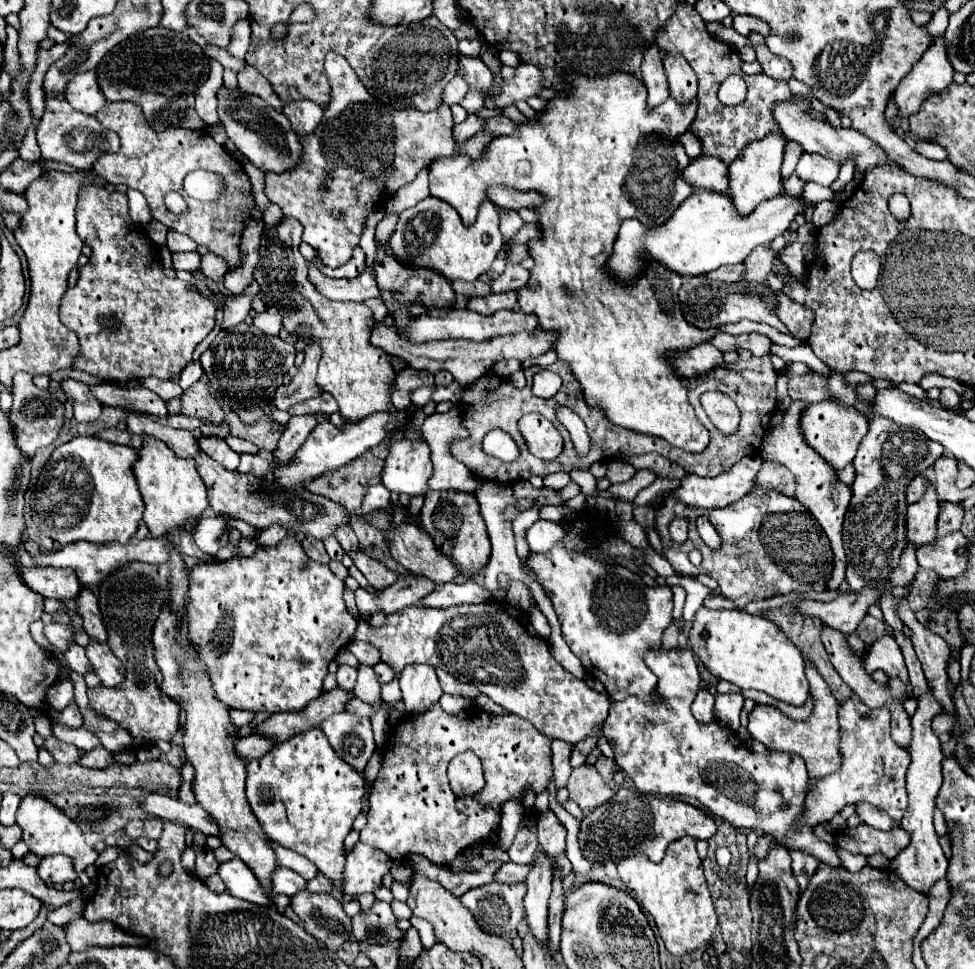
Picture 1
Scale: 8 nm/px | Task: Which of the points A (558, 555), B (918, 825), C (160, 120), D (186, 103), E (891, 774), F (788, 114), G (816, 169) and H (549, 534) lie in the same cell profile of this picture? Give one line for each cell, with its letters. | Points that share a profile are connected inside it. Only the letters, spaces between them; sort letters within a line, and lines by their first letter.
A
B
C D
E
F
G
H

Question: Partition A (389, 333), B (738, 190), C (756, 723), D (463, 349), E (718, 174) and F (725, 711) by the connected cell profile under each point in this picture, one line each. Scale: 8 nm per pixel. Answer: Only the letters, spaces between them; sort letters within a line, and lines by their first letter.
A D
B
C
E
F

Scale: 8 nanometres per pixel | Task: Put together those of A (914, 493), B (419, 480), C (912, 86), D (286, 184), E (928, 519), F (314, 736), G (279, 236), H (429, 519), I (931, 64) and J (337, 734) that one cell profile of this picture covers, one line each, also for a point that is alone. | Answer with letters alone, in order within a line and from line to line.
A
B
C I
D
E
F
G
H
J

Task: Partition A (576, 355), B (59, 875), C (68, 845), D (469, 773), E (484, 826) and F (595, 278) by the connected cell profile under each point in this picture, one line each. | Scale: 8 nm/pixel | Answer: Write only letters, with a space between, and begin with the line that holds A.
A F
B
C
D
E

